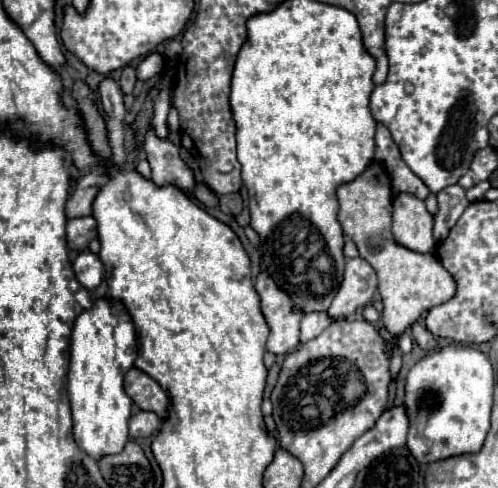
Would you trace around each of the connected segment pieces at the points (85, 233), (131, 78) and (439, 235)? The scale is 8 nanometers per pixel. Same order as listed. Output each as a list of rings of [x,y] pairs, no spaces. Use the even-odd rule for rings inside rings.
[[[94,215],[76,217],[68,221],[68,247],[74,251],[88,249],[88,243],[96,237],[96,219]]]
[[[126,65],[126,67],[122,69],[122,77],[120,77],[122,91],[124,91],[124,93],[132,93],[132,89],[134,89],[134,83],[136,83],[134,67],[132,67],[132,65]]]
[[[448,185],[436,197],[440,211],[434,217],[434,237],[436,241],[442,241],[452,229],[452,225],[458,221],[458,217],[464,213],[464,209],[470,205],[470,201],[466,199],[464,189],[460,185]]]

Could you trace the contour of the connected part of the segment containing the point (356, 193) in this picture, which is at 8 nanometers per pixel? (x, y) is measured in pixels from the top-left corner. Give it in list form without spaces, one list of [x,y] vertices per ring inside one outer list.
[[[372,161],[368,165],[368,169],[362,175],[358,175],[354,181],[342,183],[338,187],[338,203],[340,203],[338,221],[342,225],[344,235],[350,237],[356,243],[360,257],[364,261],[368,261],[378,275],[378,291],[380,291],[382,303],[384,303],[384,313],[382,313],[384,327],[394,337],[404,333],[404,329],[408,325],[412,325],[424,311],[428,311],[434,305],[448,301],[454,295],[454,279],[450,277],[450,273],[446,273],[446,269],[442,269],[442,265],[438,265],[438,259],[432,253],[426,253],[426,255],[416,253],[416,251],[402,247],[394,241],[392,231],[390,231],[390,223],[392,223],[392,179],[390,179],[390,173],[386,171],[386,167],[380,161]]]

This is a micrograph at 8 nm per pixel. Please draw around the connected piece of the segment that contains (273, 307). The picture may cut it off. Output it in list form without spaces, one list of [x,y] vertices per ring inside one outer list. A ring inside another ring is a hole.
[[[266,267],[260,269],[254,285],[262,301],[262,313],[270,327],[266,349],[274,355],[294,351],[300,343],[298,335],[300,335],[302,311],[296,311],[290,293],[280,289],[280,285],[274,281],[274,277],[268,273]]]

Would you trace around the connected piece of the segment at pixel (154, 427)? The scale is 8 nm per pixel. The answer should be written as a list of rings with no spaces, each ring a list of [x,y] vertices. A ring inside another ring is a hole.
[[[138,411],[136,415],[130,417],[130,423],[128,423],[130,437],[132,439],[148,437],[154,431],[158,431],[160,425],[162,425],[162,421],[160,421],[160,417],[156,413],[152,413],[152,411]]]

